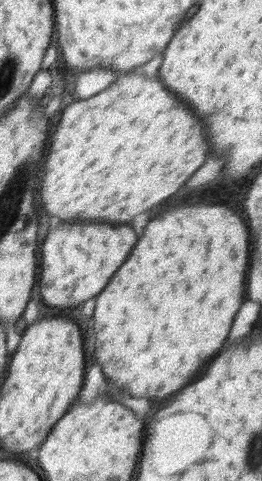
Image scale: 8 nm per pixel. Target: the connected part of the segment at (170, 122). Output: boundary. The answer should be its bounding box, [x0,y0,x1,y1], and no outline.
[39,70,207,224]

